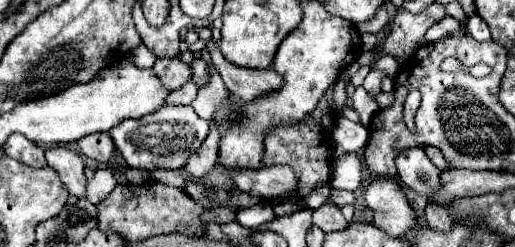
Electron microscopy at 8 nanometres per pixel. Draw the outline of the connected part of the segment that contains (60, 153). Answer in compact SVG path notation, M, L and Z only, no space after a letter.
M53 146L45 150L45 158L47 158L47 164L59 174L59 180L63 182L67 192L71 196L83 198L87 188L87 178L83 174L85 162L81 154L63 146Z

